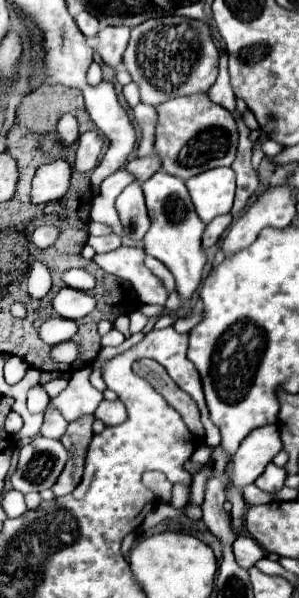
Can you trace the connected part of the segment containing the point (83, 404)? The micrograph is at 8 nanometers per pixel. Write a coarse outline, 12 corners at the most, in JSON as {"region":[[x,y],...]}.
{"region":[[90,367],[74,371],[47,408],[68,421],[94,413],[102,393],[90,385]]}

